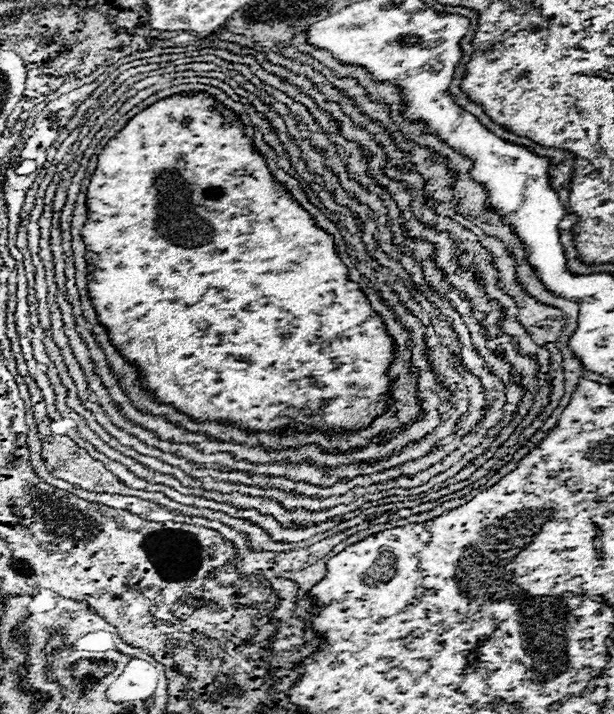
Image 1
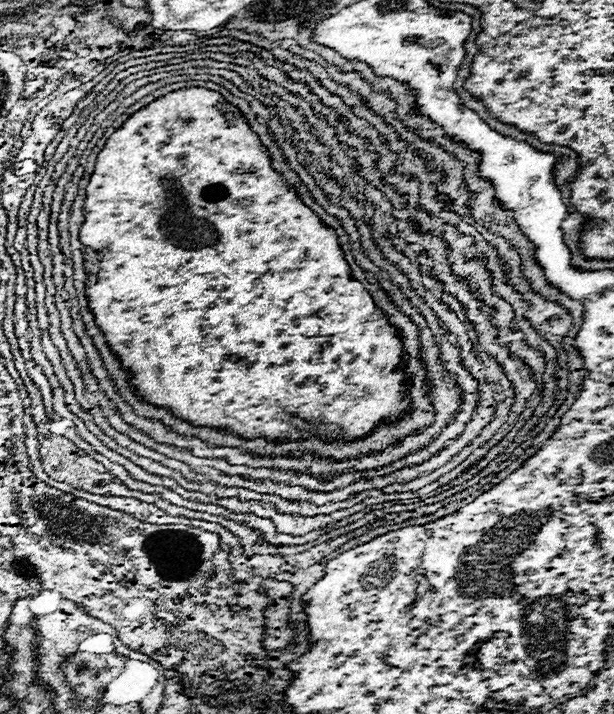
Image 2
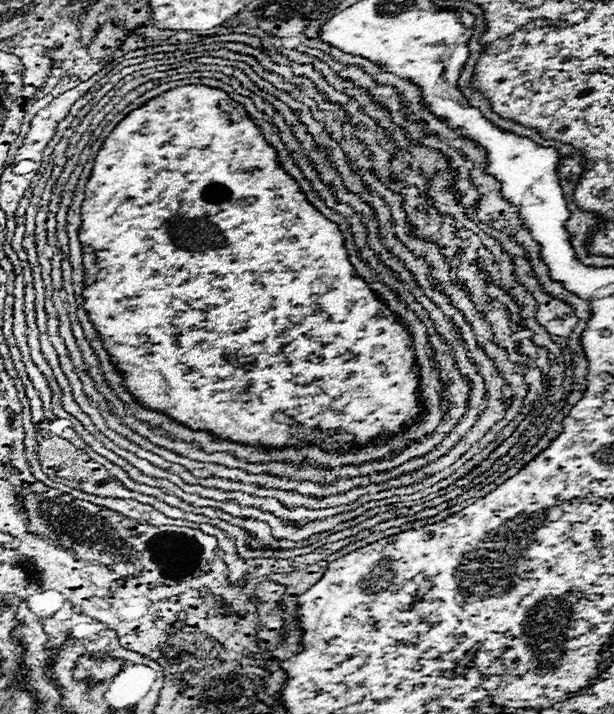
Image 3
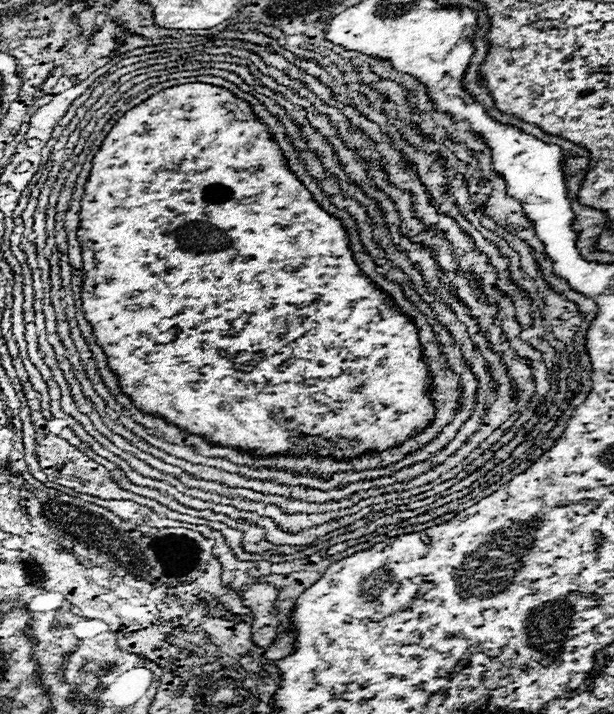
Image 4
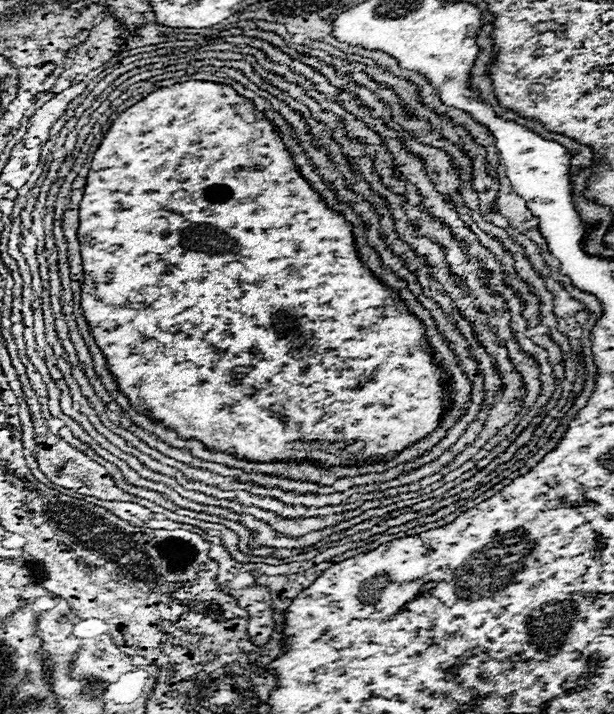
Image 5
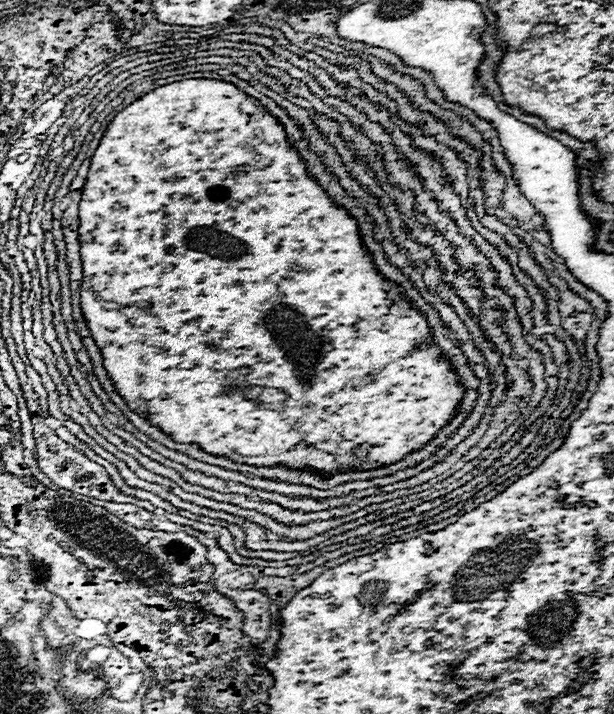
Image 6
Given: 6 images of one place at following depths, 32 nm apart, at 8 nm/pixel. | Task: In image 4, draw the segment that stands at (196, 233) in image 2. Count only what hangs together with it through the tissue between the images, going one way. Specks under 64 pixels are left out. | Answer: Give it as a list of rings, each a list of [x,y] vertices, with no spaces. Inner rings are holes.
[[[190,82],[182,86],[172,86],[168,90],[162,90],[148,98],[146,102],[138,104],[136,108],[128,110],[110,130],[110,134],[104,138],[100,150],[96,152],[92,160],[92,170],[90,178],[86,182],[86,192],[80,208],[80,228],[78,228],[78,240],[82,244],[82,260],[84,260],[84,290],[82,290],[82,306],[84,312],[88,314],[88,322],[92,322],[92,330],[96,330],[96,338],[100,344],[104,344],[104,352],[108,356],[110,368],[120,376],[120,388],[132,398],[136,408],[142,408],[144,412],[152,412],[158,416],[164,416],[168,422],[180,426],[182,430],[190,434],[202,434],[214,444],[222,446],[238,446],[242,450],[252,450],[254,454],[262,456],[272,456],[272,454],[286,454],[286,452],[306,452],[306,450],[316,450],[318,454],[324,456],[336,456],[336,458],[348,458],[348,456],[358,456],[366,450],[384,450],[388,446],[394,446],[396,442],[404,442],[406,438],[412,438],[416,432],[420,432],[432,418],[434,406],[430,396],[426,394],[428,378],[426,378],[426,364],[420,358],[420,344],[418,344],[418,330],[416,326],[402,316],[390,300],[386,298],[384,292],[380,292],[352,260],[352,254],[348,250],[348,236],[346,230],[342,228],[340,220],[328,216],[310,196],[310,192],[302,186],[302,182],[286,168],[286,162],[282,158],[280,148],[270,140],[264,124],[256,122],[254,114],[250,112],[250,106],[238,98],[232,96],[232,92],[212,86],[212,84],[202,84],[202,82]]]

